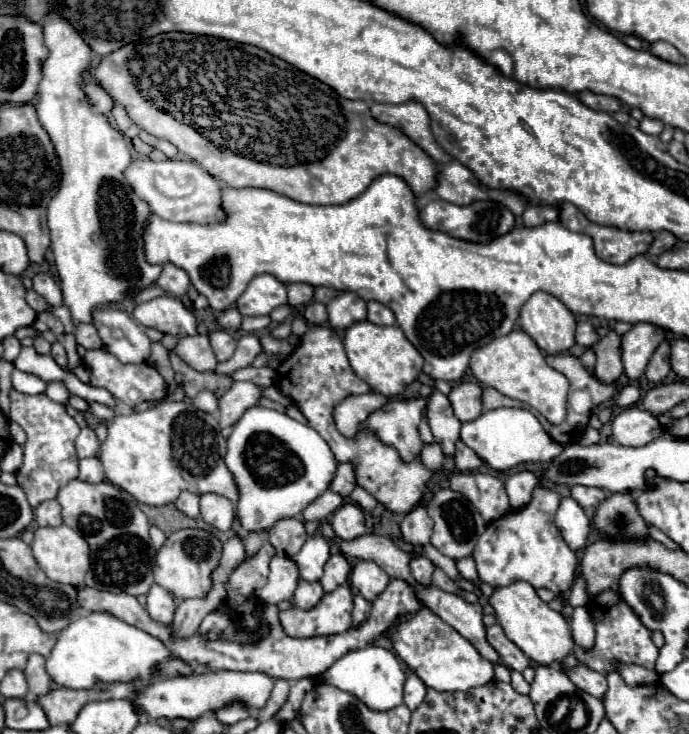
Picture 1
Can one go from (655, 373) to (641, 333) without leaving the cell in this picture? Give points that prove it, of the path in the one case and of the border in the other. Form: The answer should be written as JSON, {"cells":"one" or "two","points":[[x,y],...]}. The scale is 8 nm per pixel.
{"cells":"two","points":[[643,380],[645,370],[655,350],[657,350],[661,342],[668,339]]}

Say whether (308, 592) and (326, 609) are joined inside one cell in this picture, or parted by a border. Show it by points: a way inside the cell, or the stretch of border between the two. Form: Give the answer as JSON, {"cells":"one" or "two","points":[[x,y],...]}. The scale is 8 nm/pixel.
{"cells":"two","points":[[294,607],[309,611],[321,602],[322,597],[326,593]]}

